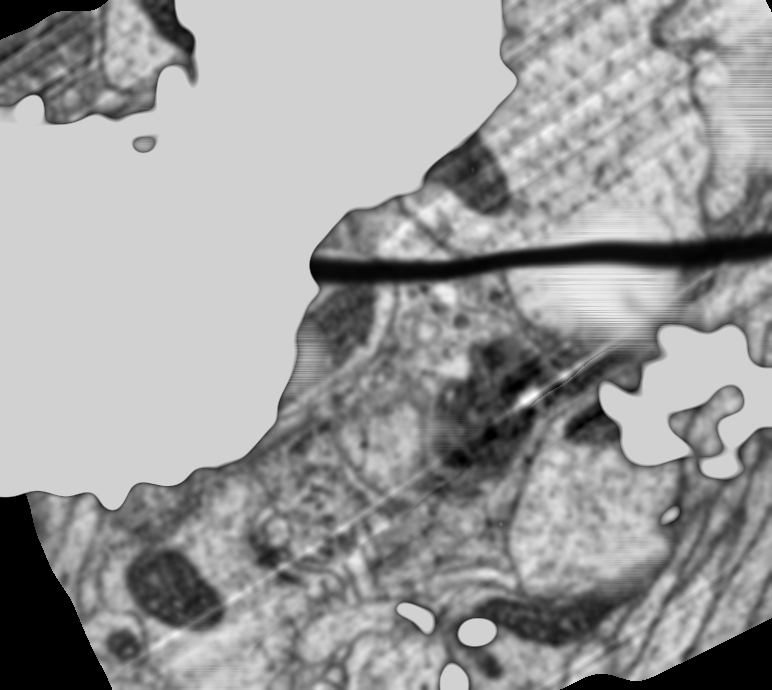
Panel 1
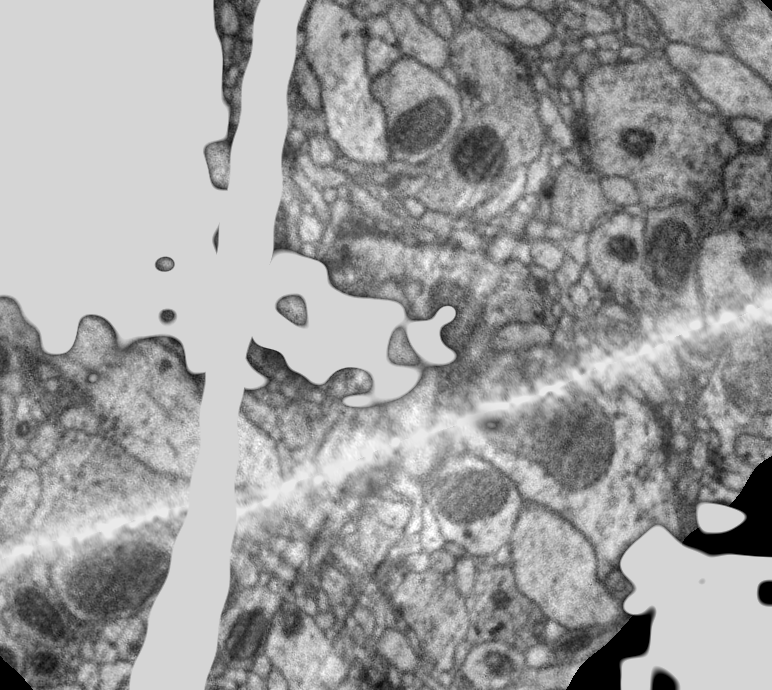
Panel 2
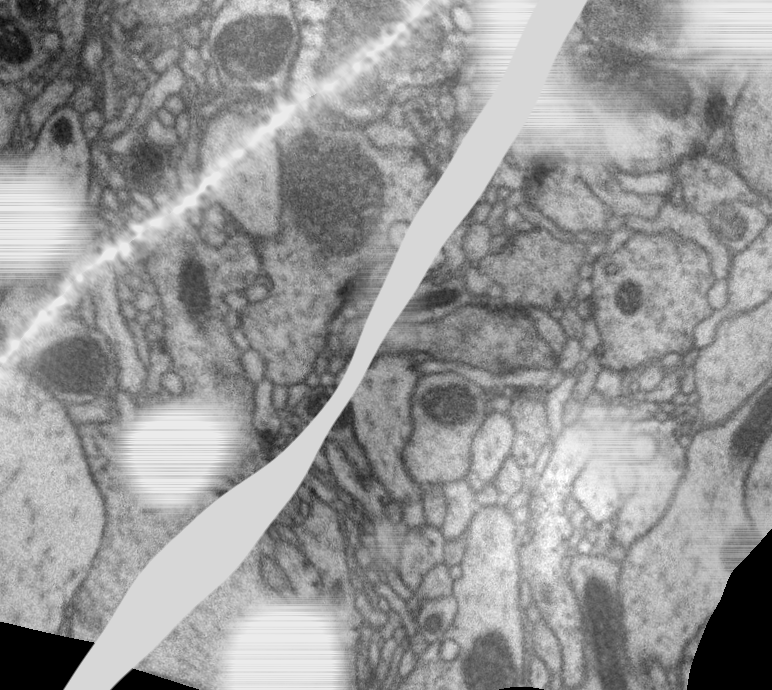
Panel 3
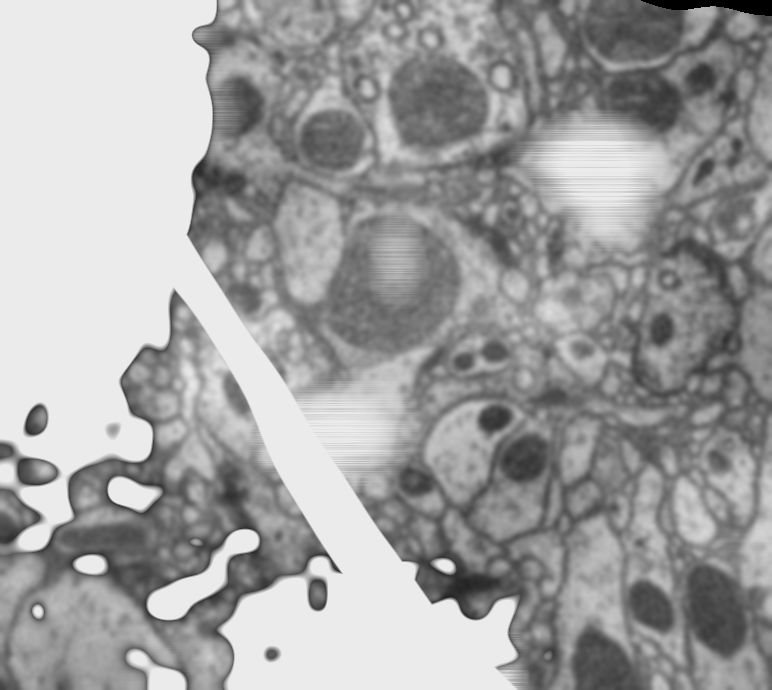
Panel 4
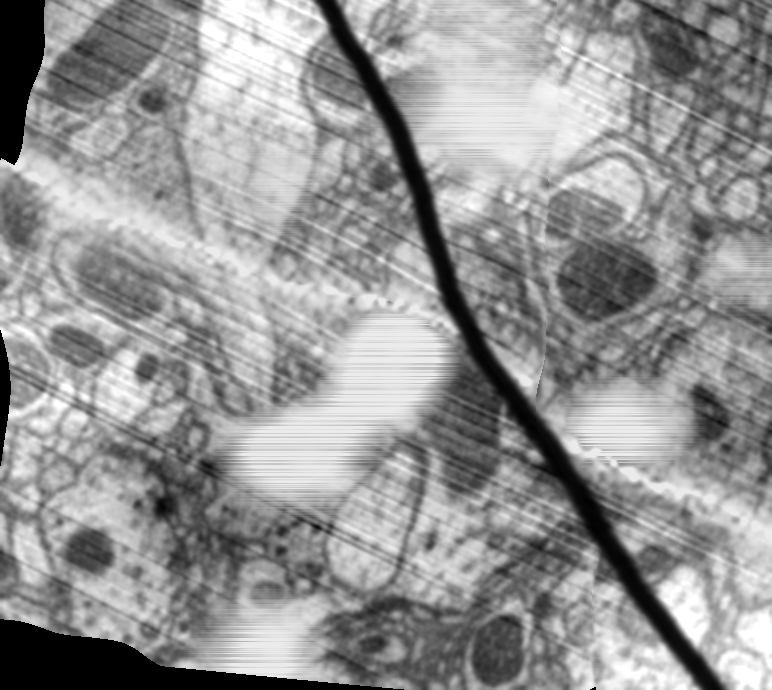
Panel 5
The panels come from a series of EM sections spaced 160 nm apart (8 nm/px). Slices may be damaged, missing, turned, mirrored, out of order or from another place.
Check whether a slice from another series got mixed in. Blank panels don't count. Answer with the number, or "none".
1

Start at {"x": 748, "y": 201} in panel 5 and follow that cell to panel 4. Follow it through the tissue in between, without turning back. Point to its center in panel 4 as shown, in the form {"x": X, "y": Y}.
{"x": 695, "y": 524}

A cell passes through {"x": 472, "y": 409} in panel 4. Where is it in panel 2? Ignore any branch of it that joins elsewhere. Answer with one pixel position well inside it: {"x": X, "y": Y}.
{"x": 335, "y": 43}

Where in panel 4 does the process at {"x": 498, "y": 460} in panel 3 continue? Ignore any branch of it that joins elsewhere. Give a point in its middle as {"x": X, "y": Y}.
{"x": 580, "y": 436}

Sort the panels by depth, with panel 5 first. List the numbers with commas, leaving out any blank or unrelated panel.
5, 2, 3, 4

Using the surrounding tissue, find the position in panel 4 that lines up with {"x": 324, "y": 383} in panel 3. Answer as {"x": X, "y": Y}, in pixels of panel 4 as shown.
{"x": 418, "y": 463}

